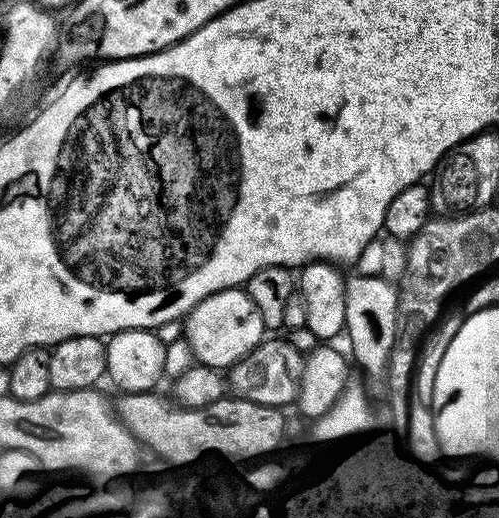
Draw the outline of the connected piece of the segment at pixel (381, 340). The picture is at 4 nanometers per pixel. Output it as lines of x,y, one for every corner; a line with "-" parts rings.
360,273
350,274
345,280
345,329
344,334
349,335
349,347
353,350
352,358
361,365
369,375
386,374
391,349
397,339
397,292
396,286
385,280
381,275
363,275

